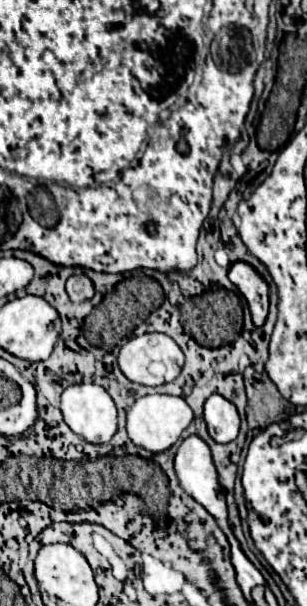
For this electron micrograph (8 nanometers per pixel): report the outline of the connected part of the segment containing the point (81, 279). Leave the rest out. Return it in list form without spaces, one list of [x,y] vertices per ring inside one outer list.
[[[81,274],[81,276],[69,276],[67,280],[67,294],[73,302],[85,302],[89,298],[93,298],[95,294],[95,288],[93,288],[93,282]]]

